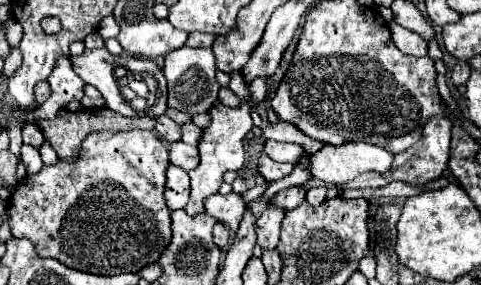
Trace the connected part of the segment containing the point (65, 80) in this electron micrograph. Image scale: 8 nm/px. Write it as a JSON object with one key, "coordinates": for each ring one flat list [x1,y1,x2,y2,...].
{"coordinates":[[60,58,56,62,52,74,48,76,48,84,50,84,50,98,40,108,36,108,34,112,28,114,28,124,38,126,40,120,56,118,58,112,68,106,68,102,82,100,82,96,84,96,84,92,82,92,84,82,72,70,68,58]]}

